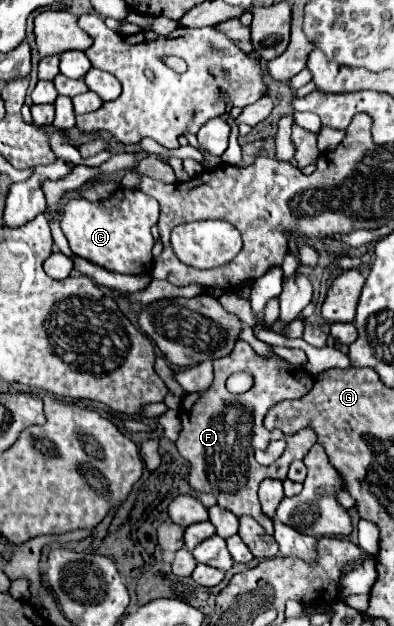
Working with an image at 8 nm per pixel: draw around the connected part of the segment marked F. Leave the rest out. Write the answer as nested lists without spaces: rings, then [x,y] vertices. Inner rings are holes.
[[[236,342],[232,354],[214,360],[214,382],[210,390],[202,394],[186,394],[180,406],[182,432],[176,440],[176,448],[190,462],[190,486],[196,492],[212,492],[220,508],[230,510],[236,516],[252,516],[268,534],[272,534],[272,518],[260,510],[258,484],[264,478],[286,478],[288,464],[292,460],[302,460],[308,454],[308,450],[316,444],[316,434],[312,430],[302,430],[294,436],[284,436],[286,450],[270,466],[260,466],[254,460],[254,446],[266,446],[270,440],[270,432],[264,428],[266,412],[282,400],[302,398],[306,392],[310,392],[312,384],[314,378],[306,370],[296,368],[278,356],[262,358],[246,342]],[[234,372],[250,372],[254,376],[254,386],[244,394],[230,394],[226,390],[226,380]]]

